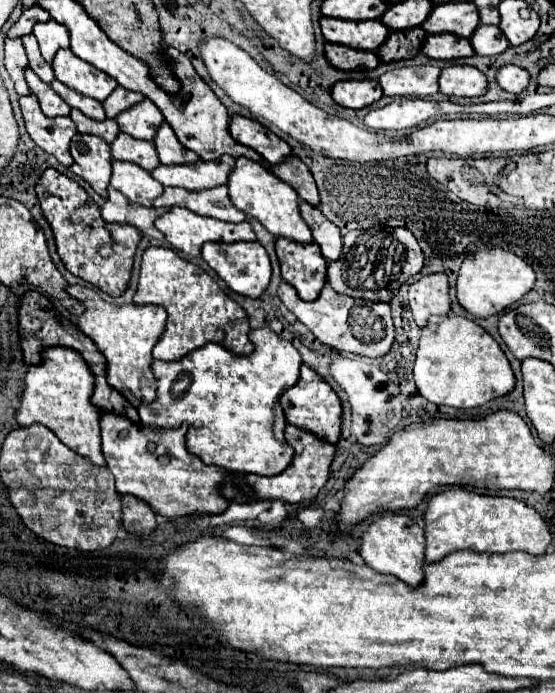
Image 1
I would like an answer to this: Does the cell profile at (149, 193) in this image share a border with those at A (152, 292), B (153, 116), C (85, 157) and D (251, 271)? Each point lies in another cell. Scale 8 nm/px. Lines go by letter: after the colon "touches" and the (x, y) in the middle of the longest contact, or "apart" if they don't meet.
A: apart
B: apart
C: touches (111, 171)
D: apart

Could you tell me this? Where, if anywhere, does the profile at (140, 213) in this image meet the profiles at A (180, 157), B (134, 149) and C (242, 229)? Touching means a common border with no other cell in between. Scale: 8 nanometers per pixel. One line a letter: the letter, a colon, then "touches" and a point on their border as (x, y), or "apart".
A: apart
B: apart
C: touches (157, 227)

